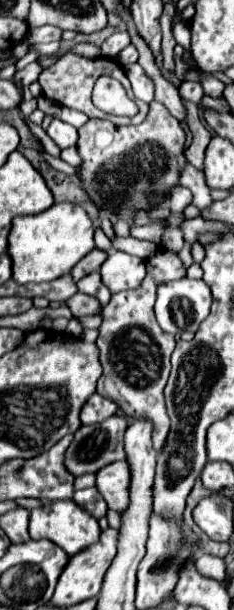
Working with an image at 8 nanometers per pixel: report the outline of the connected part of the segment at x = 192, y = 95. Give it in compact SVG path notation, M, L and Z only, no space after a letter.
M185 80L185 82L181 82L181 86L179 86L179 94L181 94L185 100L191 100L191 102L199 104L199 100L201 100L201 96L203 96L203 88L201 88L199 82Z

